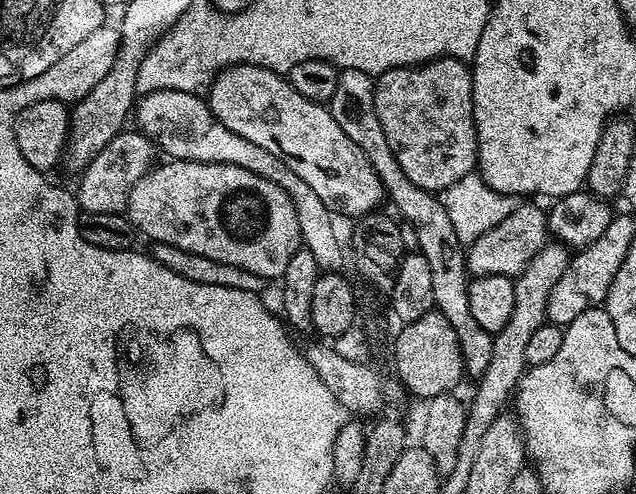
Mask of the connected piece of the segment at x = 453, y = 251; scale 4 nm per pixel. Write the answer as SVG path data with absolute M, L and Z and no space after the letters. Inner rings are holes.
M341 68L338 72L336 89L332 93L332 101L328 105L330 116L348 133L348 141L352 141L364 153L364 157L372 165L372 169L380 177L383 188L388 192L388 199L394 202L397 214L414 226L414 235L418 238L417 250L428 261L432 269L432 297L434 306L444 317L448 317L452 329L456 329L460 343L463 370L471 378L482 376L492 359L493 334L484 329L472 317L472 309L468 305L468 268L466 265L467 248L456 237L456 229L452 229L452 217L448 217L445 202L435 192L425 191L414 185L405 176L397 161L388 140L381 129L380 118L376 113L374 100L375 80L360 69Z

